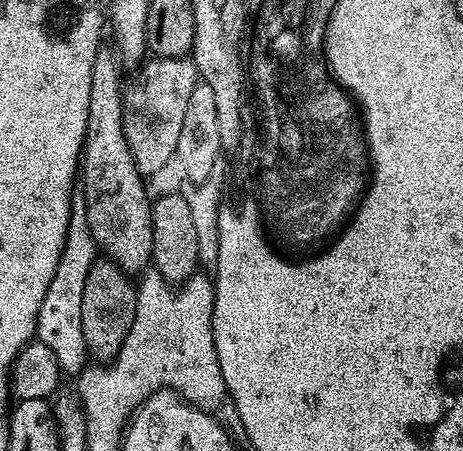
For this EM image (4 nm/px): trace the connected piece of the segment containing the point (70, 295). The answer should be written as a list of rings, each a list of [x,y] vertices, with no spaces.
[[[82,191],[71,194],[71,221],[67,227],[67,241],[59,259],[53,282],[49,282],[49,290],[45,290],[45,298],[39,311],[37,338],[45,342],[59,360],[59,367],[71,378],[89,364],[89,353],[85,346],[85,334],[81,334],[81,294],[85,294],[85,278],[89,274],[89,266],[97,259],[95,239],[89,230],[85,198]]]

